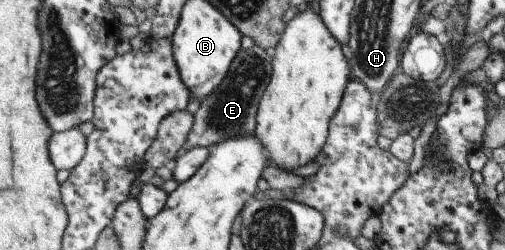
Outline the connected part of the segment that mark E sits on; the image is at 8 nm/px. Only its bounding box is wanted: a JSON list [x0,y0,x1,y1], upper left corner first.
[181,44,273,154]

